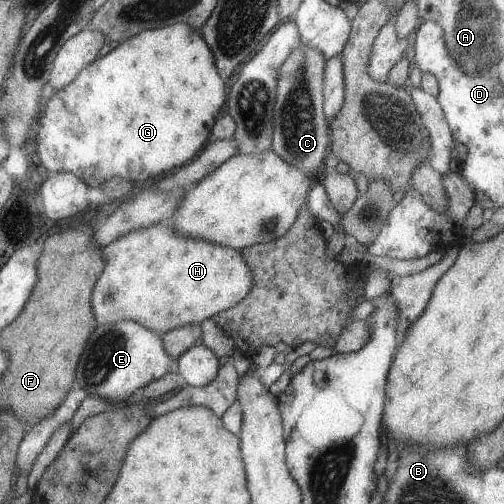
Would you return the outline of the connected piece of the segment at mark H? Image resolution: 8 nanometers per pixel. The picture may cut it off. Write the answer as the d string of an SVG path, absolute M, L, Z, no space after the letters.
M157 223L119 236L115 242L104 246L102 253L105 266L95 282L91 296L94 320L99 318L99 324L132 320L147 330L153 330L157 336L179 326L200 324L215 313L235 306L235 303L247 296L252 284L251 270L243 262L238 249L223 248L219 244L179 236L171 228Z

